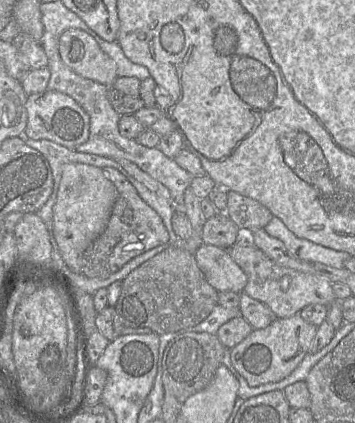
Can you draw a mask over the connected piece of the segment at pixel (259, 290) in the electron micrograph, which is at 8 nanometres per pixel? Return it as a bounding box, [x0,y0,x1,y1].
[227,237,336,318]

